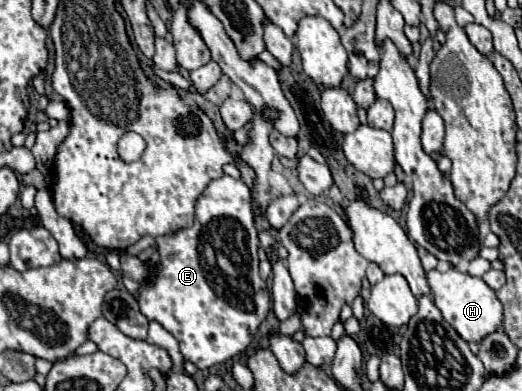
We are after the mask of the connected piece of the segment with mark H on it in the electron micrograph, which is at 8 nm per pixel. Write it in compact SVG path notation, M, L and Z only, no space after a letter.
M455 267L447 271L437 271L431 269L427 273L427 281L431 283L433 291L433 301L435 307L443 313L445 321L465 339L465 341L475 341L483 339L483 335L489 335L491 331L499 329L503 323L501 315L501 303L495 295L495 291L479 277L471 277L469 273L461 273Z

